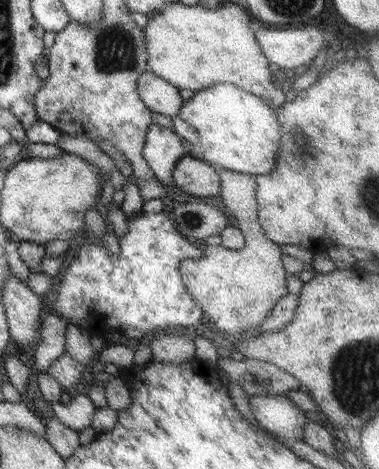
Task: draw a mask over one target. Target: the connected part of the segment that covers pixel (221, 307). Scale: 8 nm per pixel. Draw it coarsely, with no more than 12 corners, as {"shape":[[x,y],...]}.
{"shape":[[217,167],[245,245],[179,271],[217,331],[255,333],[289,293],[259,223],[257,175]]}

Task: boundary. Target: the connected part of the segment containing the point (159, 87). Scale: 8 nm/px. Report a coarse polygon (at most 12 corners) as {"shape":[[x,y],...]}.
{"shape":[[147,70],[137,91],[154,113],[174,117],[180,89]]}

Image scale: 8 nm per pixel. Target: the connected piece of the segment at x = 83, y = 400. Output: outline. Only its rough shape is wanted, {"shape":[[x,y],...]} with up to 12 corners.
{"shape":[[72,396],[53,404],[54,416],[80,432],[90,426],[96,408],[90,398]]}

